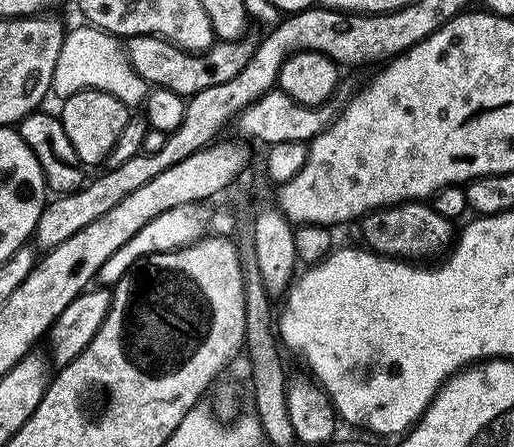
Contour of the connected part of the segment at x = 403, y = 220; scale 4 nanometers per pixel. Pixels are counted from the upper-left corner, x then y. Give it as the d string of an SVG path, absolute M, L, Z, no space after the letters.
M426 201L393 203L390 207L379 207L378 210L363 215L360 226L363 239L361 242L369 250L378 255L389 255L392 259L407 261L426 261L429 260L426 259L429 255L441 256L451 246L456 235L455 224L440 217L440 213L436 213L433 206Z

